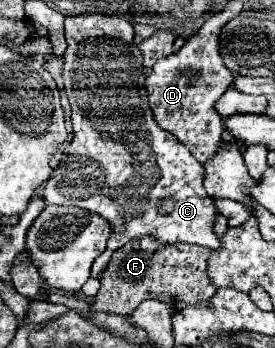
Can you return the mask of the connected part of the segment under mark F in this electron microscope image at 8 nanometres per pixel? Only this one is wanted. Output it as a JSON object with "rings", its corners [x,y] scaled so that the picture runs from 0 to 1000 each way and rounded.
{"rings":[[[520,678],[484,695],[469,690],[447,713],[411,724],[396,764],[367,787],[367,828],[331,874],[331,897],[404,897],[455,908],[542,856],[622,874],[636,897],[680,879],[753,879],[782,845],[753,787],[760,736],[760,713],[709,701],[578,701],[578,690],[556,678]]]}

